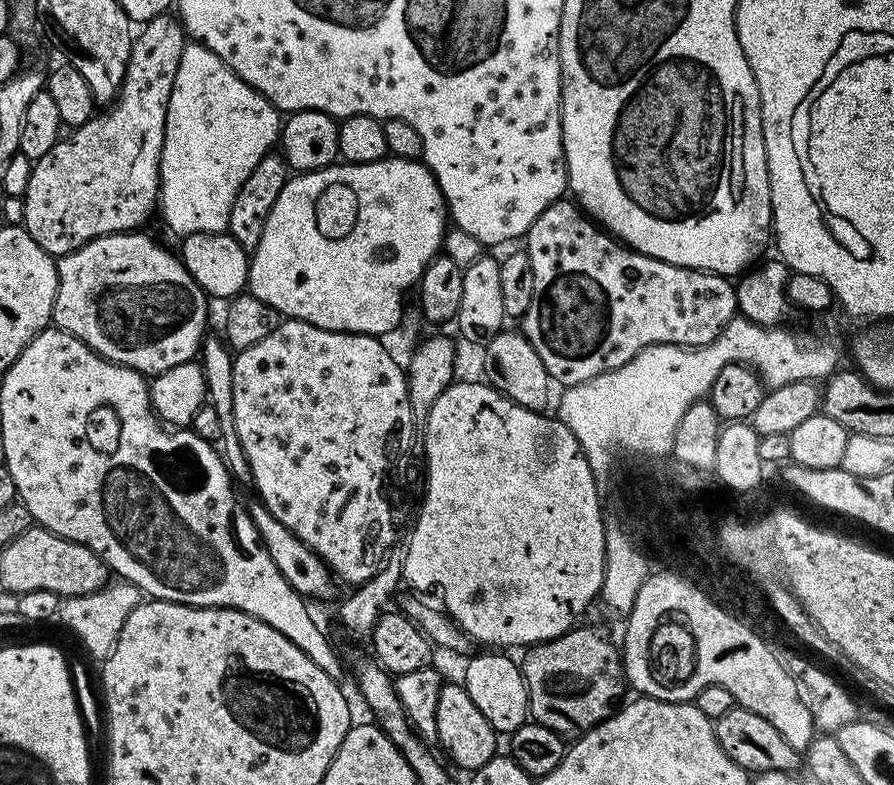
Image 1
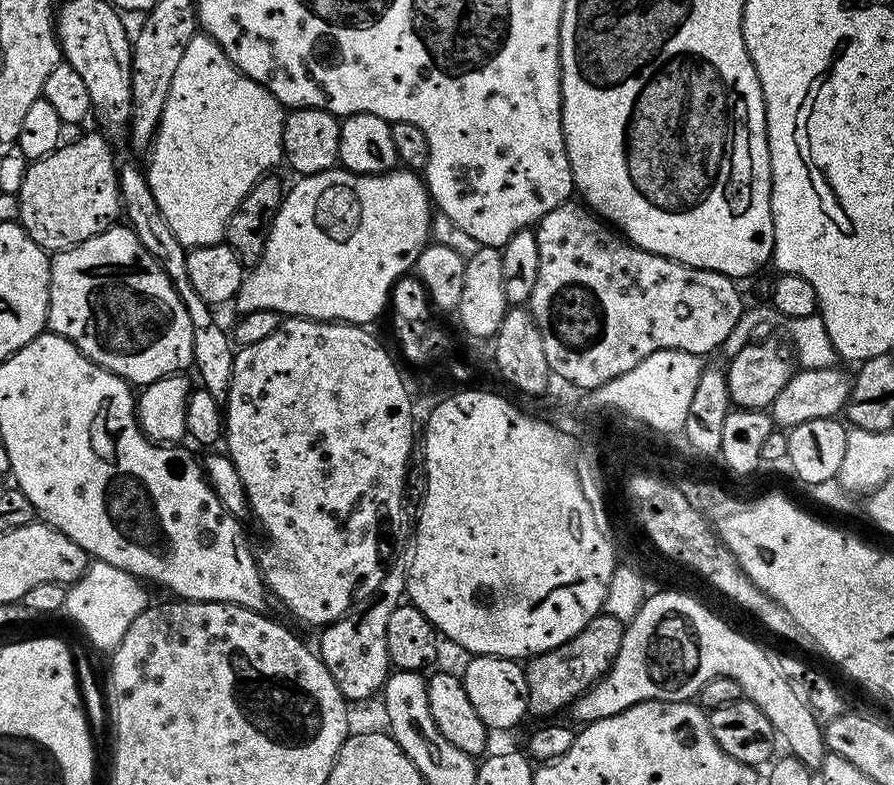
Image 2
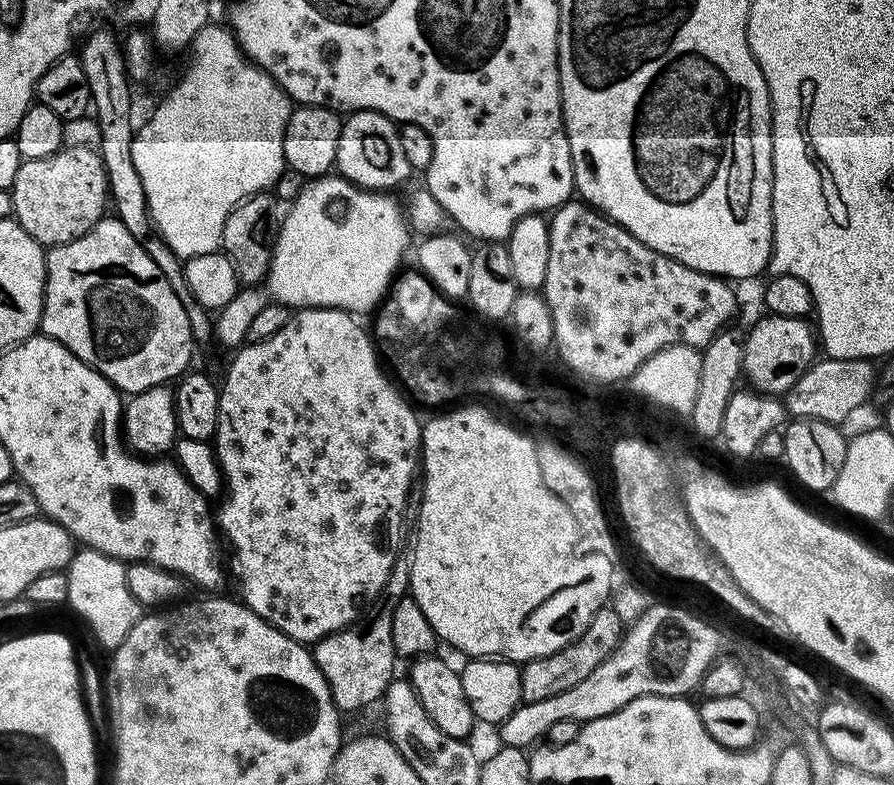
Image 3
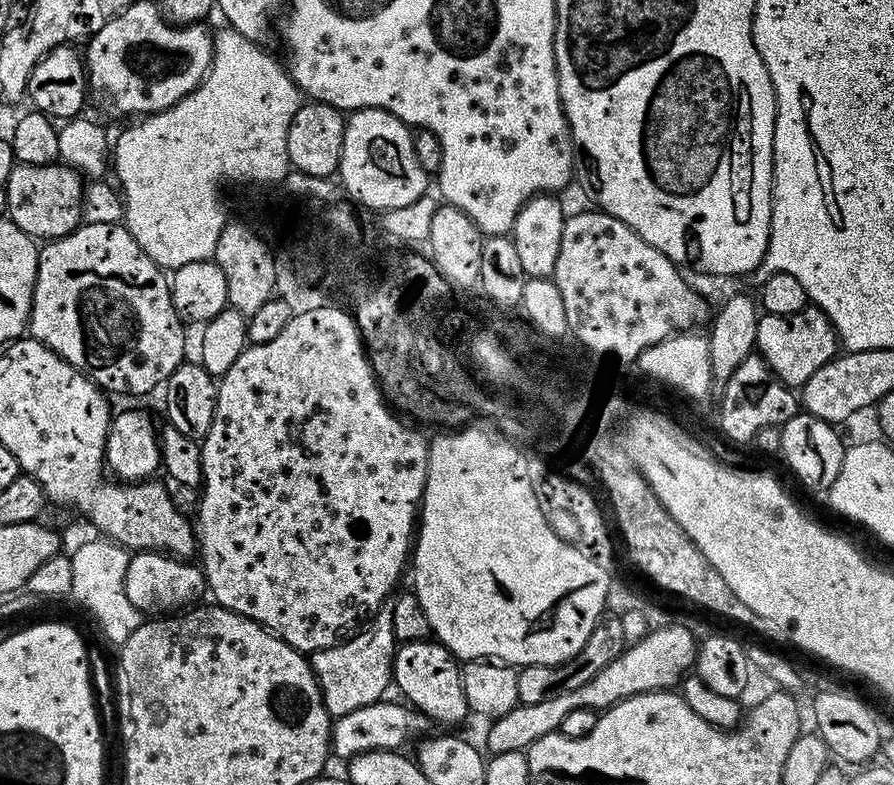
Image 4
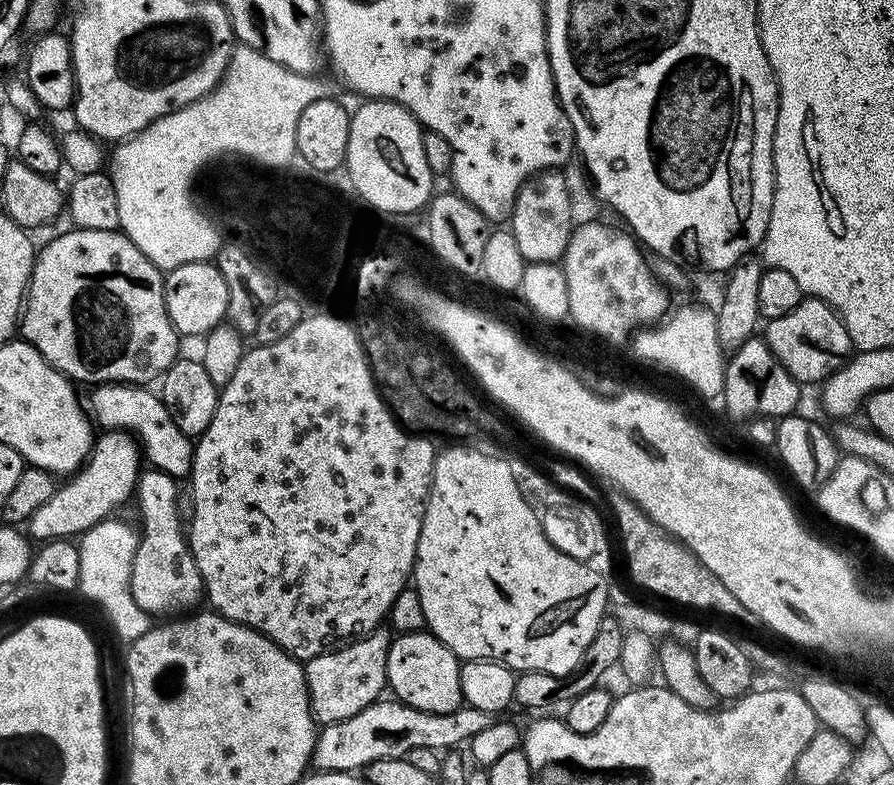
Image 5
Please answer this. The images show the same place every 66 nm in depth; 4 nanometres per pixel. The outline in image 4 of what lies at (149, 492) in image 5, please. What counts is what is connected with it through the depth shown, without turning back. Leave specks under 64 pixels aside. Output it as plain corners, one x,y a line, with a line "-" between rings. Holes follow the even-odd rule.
140,550
133,553
128,559
126,578
123,579
123,589
130,604
148,616
160,616
193,605
198,596
205,595
207,580
199,565
188,563
192,562
164,552

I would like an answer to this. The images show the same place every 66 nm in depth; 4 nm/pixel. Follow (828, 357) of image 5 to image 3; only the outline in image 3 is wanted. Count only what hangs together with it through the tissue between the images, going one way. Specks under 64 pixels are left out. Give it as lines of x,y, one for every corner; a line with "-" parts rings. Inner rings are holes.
771,314
764,317
743,337
744,357
741,362
742,376
749,380
755,391
777,398
783,397
802,378
802,374
817,359
818,336
808,325
807,319
782,318

